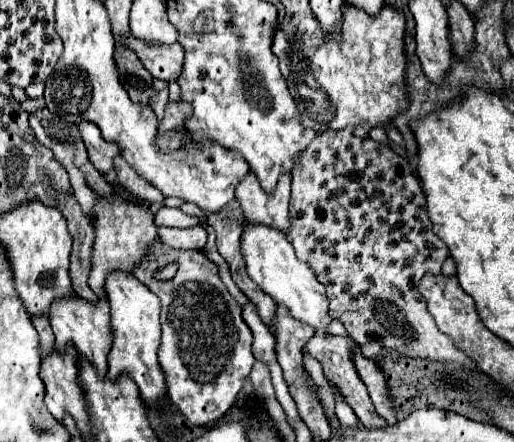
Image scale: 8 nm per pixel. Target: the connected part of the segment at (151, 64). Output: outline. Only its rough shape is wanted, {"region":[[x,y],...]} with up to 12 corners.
{"region":[[124,39],[144,67],[164,81],[178,81],[184,65],[180,43],[148,47]]}

